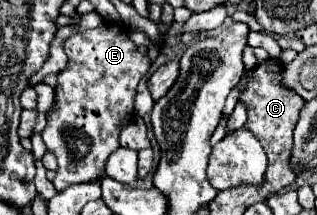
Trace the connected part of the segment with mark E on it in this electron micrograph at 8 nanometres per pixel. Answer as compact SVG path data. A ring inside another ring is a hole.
M102 23L100 27L92 31L74 33L64 41L64 51L68 55L68 65L64 71L58 73L58 87L56 87L56 99L50 109L48 125L42 131L42 139L58 159L58 171L54 177L54 187L58 191L66 189L74 183L90 183L98 181L106 175L106 159L120 147L118 135L126 123L134 117L134 97L140 79L150 69L150 59L142 53L138 53L136 45L130 41L128 31L120 29L114 23Z

